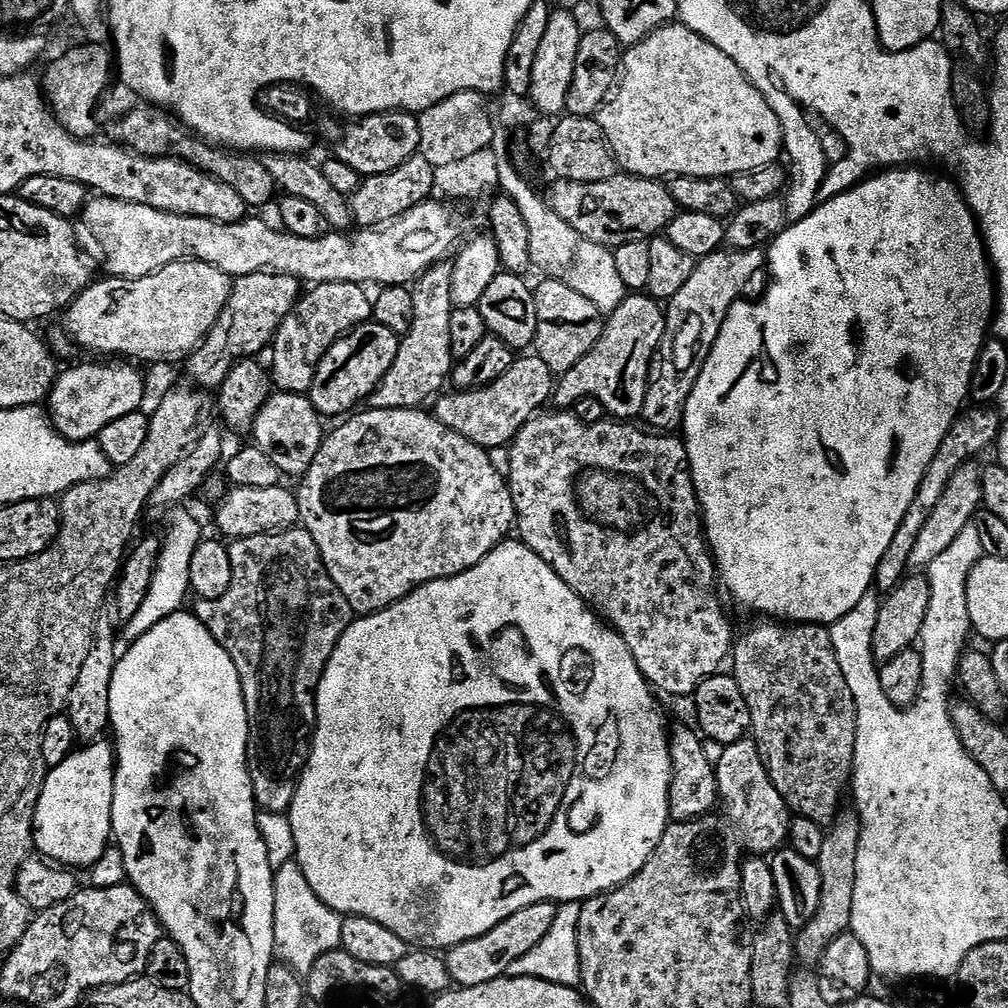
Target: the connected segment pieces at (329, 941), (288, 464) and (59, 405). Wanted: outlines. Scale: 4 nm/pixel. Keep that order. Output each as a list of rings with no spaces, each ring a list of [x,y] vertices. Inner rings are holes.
[[[293,862],[282,866],[276,873],[276,909],[274,910],[274,942],[276,956],[289,964],[295,972],[307,974],[310,966],[322,958],[322,954],[335,952],[340,948],[342,938],[342,916],[326,906],[314,894],[306,874],[299,864]]]
[[[276,390],[264,403],[262,410],[258,410],[250,436],[256,439],[253,440],[254,447],[262,450],[262,454],[266,454],[266,458],[278,466],[281,474],[302,478],[310,466],[314,466],[314,458],[318,458],[318,450],[324,445],[326,427],[323,423],[325,421],[307,395]]]
[[[132,362],[80,364],[57,375],[46,401],[46,412],[57,432],[70,441],[96,440],[114,418],[141,411],[144,400],[144,376]]]

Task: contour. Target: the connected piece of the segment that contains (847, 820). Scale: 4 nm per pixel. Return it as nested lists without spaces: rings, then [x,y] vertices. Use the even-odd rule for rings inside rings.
[[[845,810],[837,811],[836,819],[832,821],[830,827],[824,833],[824,841],[822,842],[822,851],[818,853],[818,858],[815,860],[816,869],[818,870],[818,874],[820,875],[820,901],[818,902],[818,911],[814,913],[814,918],[810,918],[810,922],[806,927],[799,929],[798,935],[796,936],[796,954],[797,957],[802,961],[805,960],[805,965],[812,966],[819,961],[820,956],[826,950],[826,946],[834,940],[834,938],[841,936],[843,932],[849,931],[852,927],[852,923],[850,922],[850,910],[854,906],[854,878],[856,877],[856,871],[858,870],[858,838],[860,837],[860,816],[854,810],[848,810],[848,812],[844,812]]]

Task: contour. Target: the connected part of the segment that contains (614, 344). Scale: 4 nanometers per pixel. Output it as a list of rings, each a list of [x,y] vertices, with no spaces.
[[[630,294],[618,306],[618,310],[607,313],[602,338],[569,372],[559,377],[554,388],[554,404],[557,409],[568,410],[582,398],[590,396],[602,402],[605,413],[621,422],[631,421],[644,411],[648,371],[654,354],[662,342],[665,309],[661,301],[647,294]]]

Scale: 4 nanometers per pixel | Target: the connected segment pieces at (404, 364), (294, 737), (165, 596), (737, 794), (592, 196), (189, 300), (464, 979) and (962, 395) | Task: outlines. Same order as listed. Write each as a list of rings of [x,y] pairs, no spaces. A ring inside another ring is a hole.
[[[445,262],[427,268],[411,285],[413,322],[410,330],[400,337],[398,358],[394,358],[394,366],[386,370],[382,382],[372,391],[371,407],[382,410],[420,408],[428,399],[429,403],[441,395],[442,389],[449,383],[454,367],[454,357],[450,350],[450,314],[454,307],[450,298],[451,281],[452,265]]]
[[[303,526],[287,528],[285,532],[271,532],[254,538],[231,541],[228,544],[228,553],[230,554],[230,570],[232,571],[230,590],[226,590],[226,594],[222,594],[222,598],[197,599],[194,614],[202,622],[202,626],[206,626],[206,630],[210,630],[210,634],[218,642],[218,646],[222,646],[222,650],[226,650],[226,654],[230,654],[230,658],[238,670],[238,678],[242,682],[242,694],[248,715],[248,773],[254,790],[256,807],[260,812],[287,813],[294,802],[296,785],[300,783],[300,774],[307,766],[308,754],[312,750],[312,734],[316,727],[316,687],[320,684],[322,674],[326,670],[342,634],[346,634],[346,630],[351,626],[354,613],[350,602],[346,602],[346,598],[342,598],[342,590],[338,590],[338,586],[334,586],[326,566],[322,563],[322,554],[318,550],[314,538]]]
[[[176,506],[169,511],[172,513],[164,524],[164,544],[159,545],[160,557],[154,570],[154,582],[150,582],[150,594],[146,594],[138,614],[134,614],[134,618],[123,625],[122,636],[123,639],[125,636],[125,641],[131,642],[142,638],[142,634],[154,630],[158,622],[181,611],[185,607],[184,599],[189,599],[190,558],[194,558],[194,550],[198,550],[202,533],[199,522],[186,509],[184,506]]]
[[[745,738],[727,745],[720,761],[715,761],[716,781],[720,791],[719,799],[724,812],[736,823],[744,844],[752,854],[772,854],[788,839],[788,827],[792,824],[793,813],[788,811],[782,794],[770,782],[770,774],[760,757],[755,739]]]
[[[617,174],[606,182],[575,184],[569,180],[556,180],[553,185],[553,188],[546,192],[546,199],[554,210],[554,214],[558,214],[558,218],[562,218],[566,226],[574,226],[574,230],[578,230],[582,238],[590,238],[590,242],[604,244],[613,250],[626,242],[638,242],[661,235],[678,211],[667,185],[656,178]]]
[[[179,260],[137,280],[103,279],[89,283],[68,305],[63,313],[64,331],[73,345],[105,352],[108,358],[149,360],[152,364],[187,361],[220,317],[233,281],[201,260]]]
[[[555,903],[535,904],[518,910],[518,914],[510,914],[510,918],[498,922],[494,930],[447,949],[443,959],[453,985],[456,988],[473,988],[486,982],[494,982],[499,976],[505,975],[513,962],[518,962],[522,954],[526,954],[534,946],[538,946],[538,942],[542,942],[557,915],[558,908]]]
[[[897,166],[877,171],[867,180],[862,180],[859,184],[854,185],[850,190],[830,198],[824,204],[819,204],[814,211],[806,214],[806,218],[802,218],[796,224],[789,224],[783,232],[779,232],[766,252],[766,272],[772,275],[772,281],[769,282],[764,297],[754,301],[753,304],[748,301],[748,298],[741,298],[730,310],[730,314],[726,314],[726,322],[722,322],[722,330],[698,374],[698,382],[684,407],[682,439],[684,449],[688,451],[688,471],[691,472],[692,481],[696,487],[696,497],[700,503],[700,514],[704,517],[704,530],[708,538],[708,546],[716,558],[718,574],[722,579],[723,587],[727,591],[729,588],[733,598],[741,600],[746,607],[753,608],[756,612],[769,612],[772,615],[769,617],[780,622],[831,626],[846,614],[856,611],[858,605],[865,603],[866,597],[864,595],[868,591],[870,593],[873,591],[878,562],[882,558],[882,554],[886,552],[886,546],[890,546],[890,542],[894,540],[894,534],[898,530],[902,518],[906,518],[906,510],[910,510],[910,502],[914,502],[918,486],[922,482],[934,454],[938,452],[938,446],[942,446],[950,426],[960,415],[969,399],[968,387],[972,381],[974,366],[978,362],[978,354],[982,350],[985,339],[990,332],[990,325],[994,320],[998,289],[994,283],[994,269],[988,259],[988,250],[984,246],[979,223],[968,209],[964,195],[951,179],[948,179],[949,181],[943,180],[942,177],[935,176],[932,172],[923,172],[924,170],[920,166]]]

